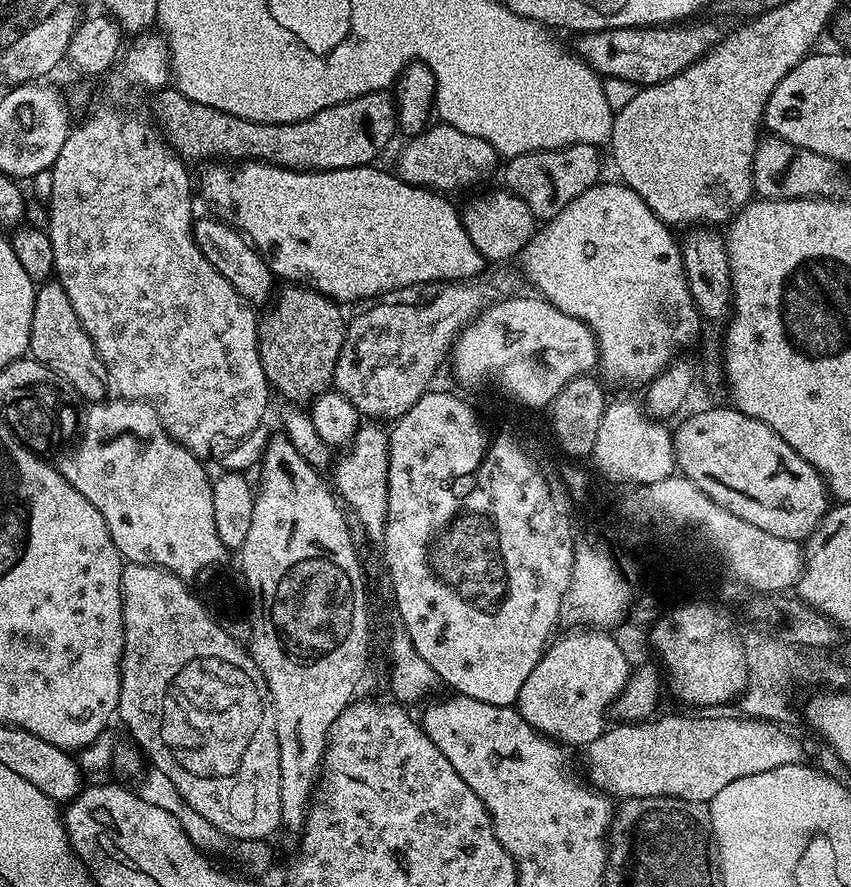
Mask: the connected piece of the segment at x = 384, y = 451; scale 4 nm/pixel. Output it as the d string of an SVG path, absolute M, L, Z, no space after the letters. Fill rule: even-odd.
M380 422L361 423L351 444L341 452L344 453L335 457L330 472L331 483L354 520L356 515L361 530L370 539L383 541L384 527L388 521L388 432L385 425Z

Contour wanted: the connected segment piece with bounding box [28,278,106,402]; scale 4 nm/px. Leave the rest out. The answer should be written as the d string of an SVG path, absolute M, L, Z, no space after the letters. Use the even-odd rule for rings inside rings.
M52 278L47 282L41 283L36 289L34 298L34 318L30 318L30 342L28 343L28 352L33 360L42 362L48 367L49 373L61 376L68 384L73 384L82 395L85 401L99 402L105 399L104 384L106 388L106 373L104 363L98 353L90 334L78 322L78 314L74 314L74 306L70 306L70 298L66 298L66 290L61 286L59 279Z

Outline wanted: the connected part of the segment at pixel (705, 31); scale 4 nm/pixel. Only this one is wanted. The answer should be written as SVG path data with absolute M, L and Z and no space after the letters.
M712 22L690 25L622 27L585 32L577 39L580 41L574 44L574 48L603 77L620 78L636 84L634 86L648 87L678 75L724 37L724 30Z

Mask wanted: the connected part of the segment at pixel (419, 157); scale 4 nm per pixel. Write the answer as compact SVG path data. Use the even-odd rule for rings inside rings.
M443 122L433 123L413 135L408 142L400 152L400 179L441 194L453 194L459 188L474 187L479 180L486 179L495 170L498 161L498 153L490 142L474 138L474 134L462 134L462 130Z

